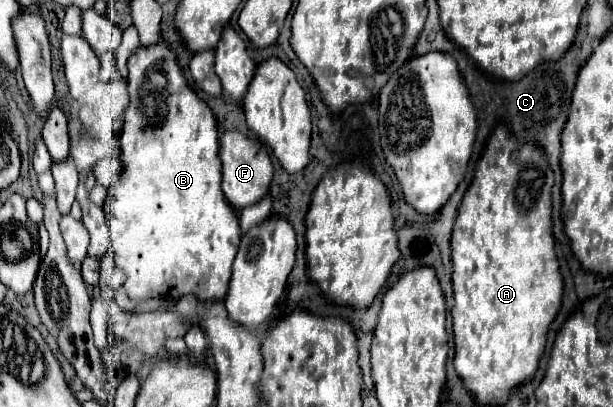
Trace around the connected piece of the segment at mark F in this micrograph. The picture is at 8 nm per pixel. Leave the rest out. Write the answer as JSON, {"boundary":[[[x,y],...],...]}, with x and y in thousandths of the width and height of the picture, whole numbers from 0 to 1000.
{"boundary":[[[364,322],[357,337],[357,391],[364,405],[361,464],[380,509],[403,509],[439,474],[445,405],[439,381],[429,381],[423,351],[413,351],[390,322]]]}

